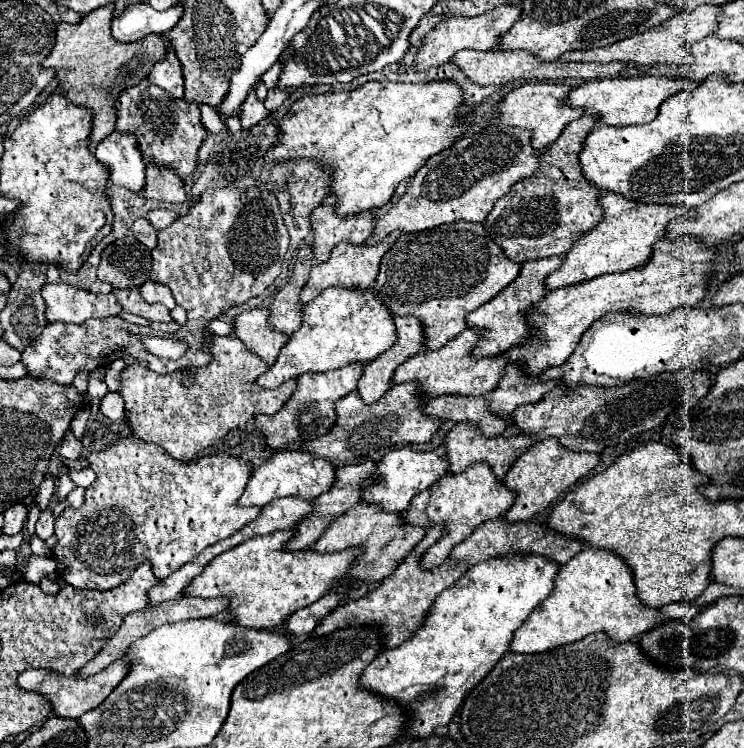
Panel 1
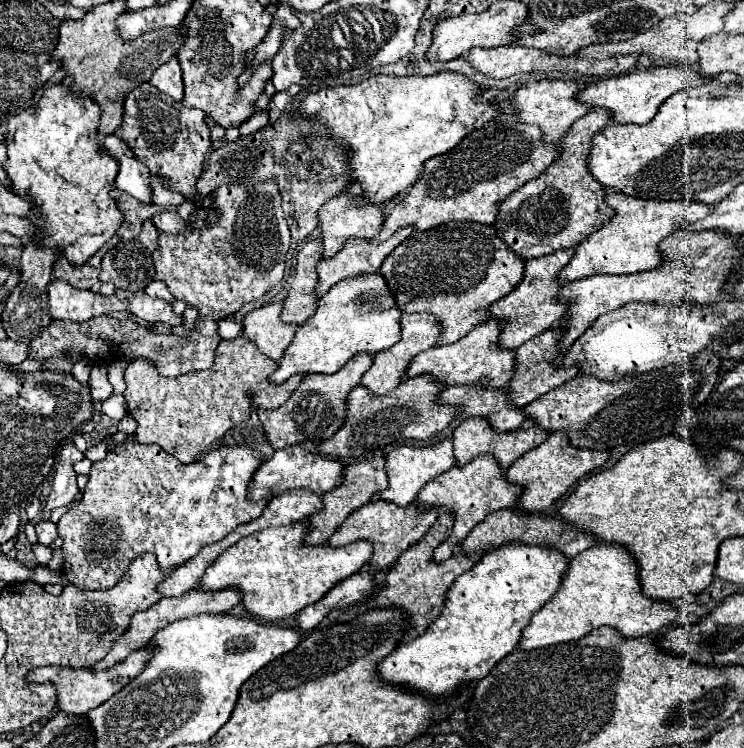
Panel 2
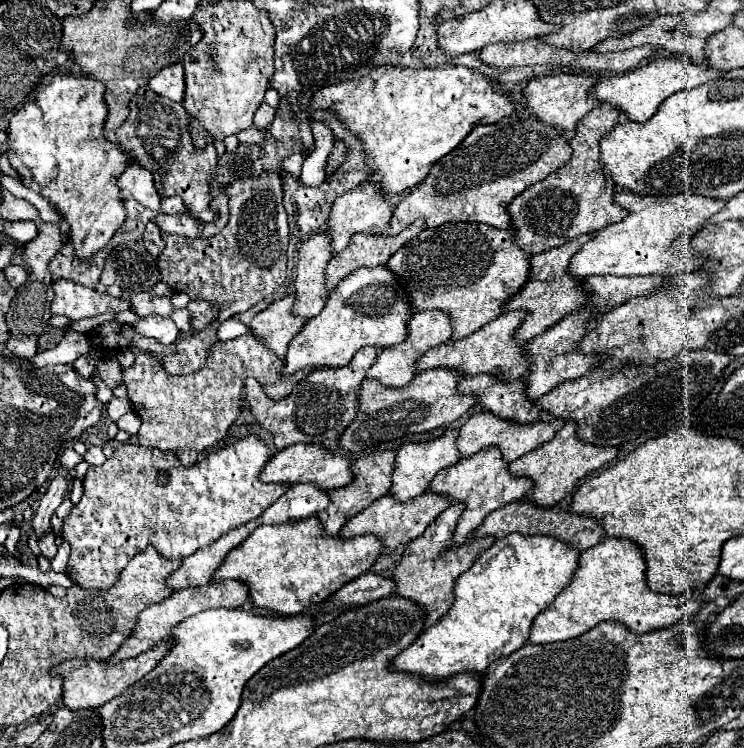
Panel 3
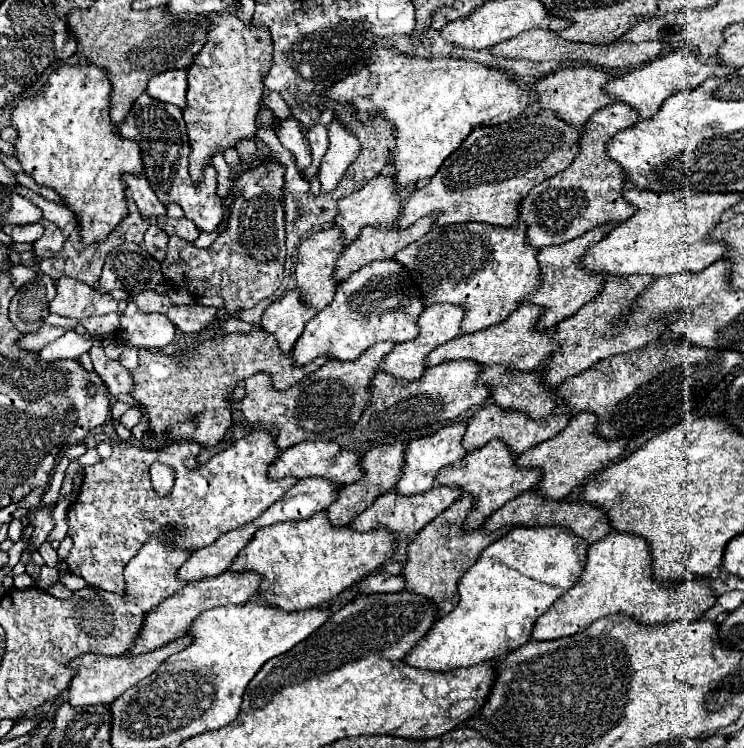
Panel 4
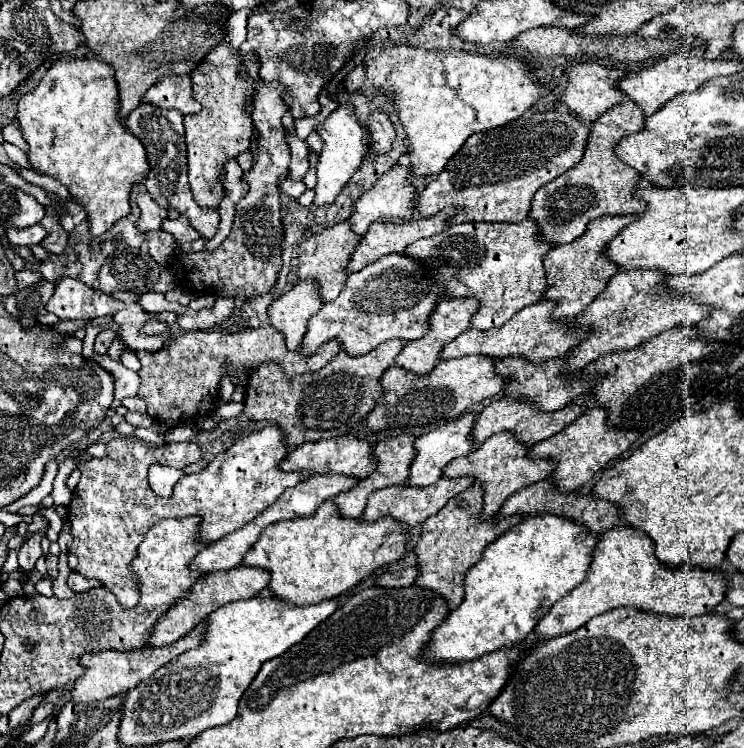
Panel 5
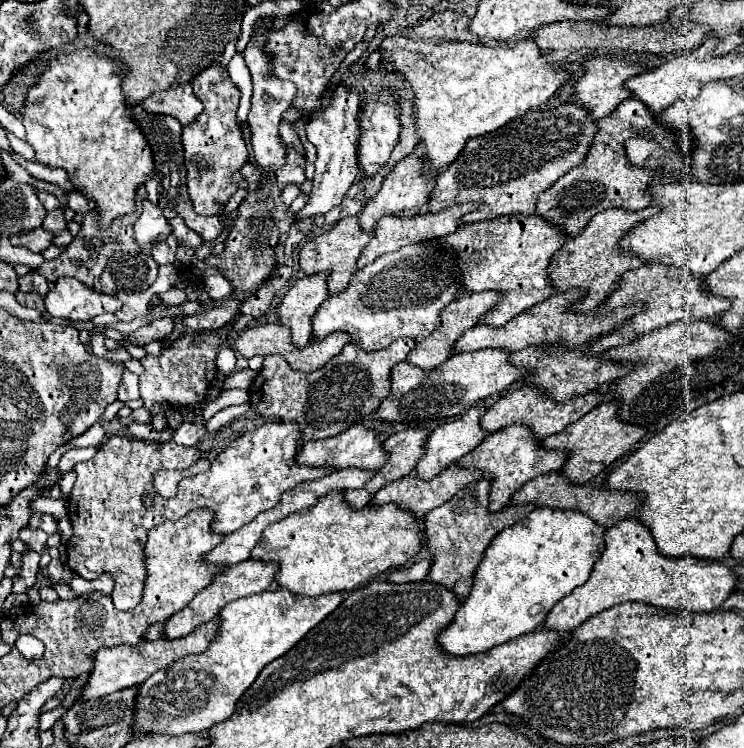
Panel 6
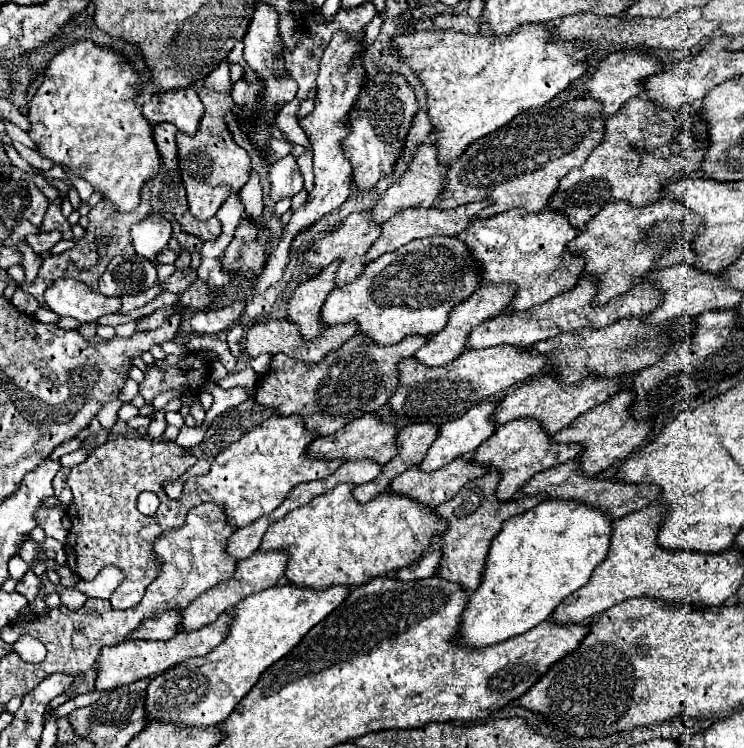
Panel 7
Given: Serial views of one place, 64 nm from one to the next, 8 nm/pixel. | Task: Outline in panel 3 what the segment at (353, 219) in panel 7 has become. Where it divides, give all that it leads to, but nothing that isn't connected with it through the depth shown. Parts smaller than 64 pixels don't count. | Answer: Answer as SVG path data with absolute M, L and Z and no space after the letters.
M324 232L312 234L298 248L298 258L292 258L292 254L296 254L296 250L290 252L290 256L288 256L290 274L298 272L298 266L296 266L298 260L302 264L300 278L296 276L294 284L294 288L296 288L294 314L312 318L324 308L324 302L328 300L328 294L330 294L324 278L324 268L328 266L328 260L332 258L328 234L324 234Z

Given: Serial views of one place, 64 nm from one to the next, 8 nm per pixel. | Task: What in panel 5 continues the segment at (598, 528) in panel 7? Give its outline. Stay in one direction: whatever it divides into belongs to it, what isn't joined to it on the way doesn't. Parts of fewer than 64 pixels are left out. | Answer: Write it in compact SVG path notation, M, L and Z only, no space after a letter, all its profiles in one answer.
M534 514L524 518L520 524L516 524L516 528L510 528L504 536L492 542L484 550L482 560L474 568L470 568L470 572L466 574L466 594L462 604L452 610L444 624L434 630L424 656L428 656L430 662L466 662L500 650L506 644L514 646L524 642L534 632L542 616L554 606L554 602L558 602L572 588L584 582L596 544L598 536L572 518L560 518L554 514Z

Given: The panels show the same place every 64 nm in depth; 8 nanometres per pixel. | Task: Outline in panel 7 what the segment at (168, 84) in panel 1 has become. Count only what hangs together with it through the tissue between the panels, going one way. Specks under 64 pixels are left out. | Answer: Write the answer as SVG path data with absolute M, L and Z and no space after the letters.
M186 88L152 96L142 106L142 114L152 124L172 122L180 132L196 134L198 124L204 116L204 104L192 88Z

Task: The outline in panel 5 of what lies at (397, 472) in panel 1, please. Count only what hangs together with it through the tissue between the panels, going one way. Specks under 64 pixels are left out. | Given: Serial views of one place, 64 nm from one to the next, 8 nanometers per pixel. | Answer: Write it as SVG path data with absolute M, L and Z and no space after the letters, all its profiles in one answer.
M468 412L468 414L460 416L460 418L456 418L454 422L446 422L442 426L438 426L436 430L420 436L416 440L416 458L414 458L412 466L410 466L408 484L412 484L412 486L430 486L442 476L442 468L448 462L452 462L454 458L466 456L474 446L474 440L472 440L474 420L476 420L476 412Z

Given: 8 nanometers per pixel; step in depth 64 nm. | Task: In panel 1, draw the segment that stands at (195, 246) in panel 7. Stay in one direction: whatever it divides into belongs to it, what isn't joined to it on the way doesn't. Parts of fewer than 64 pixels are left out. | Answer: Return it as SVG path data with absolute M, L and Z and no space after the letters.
M152 210L152 212L148 214L148 220L150 220L150 224L152 224L156 230L164 230L164 228L168 228L172 222L178 220L178 214L172 212L172 210Z

